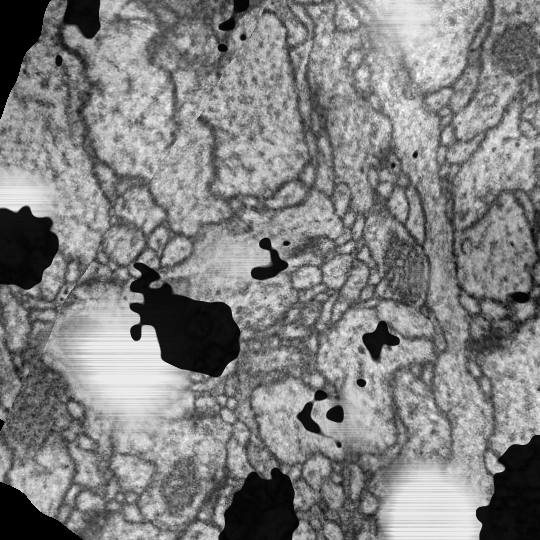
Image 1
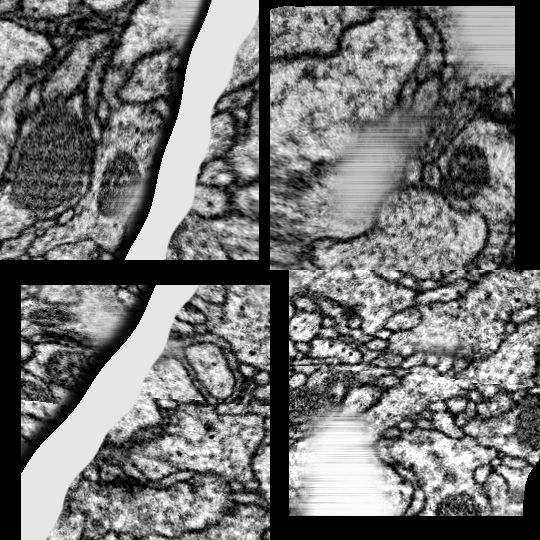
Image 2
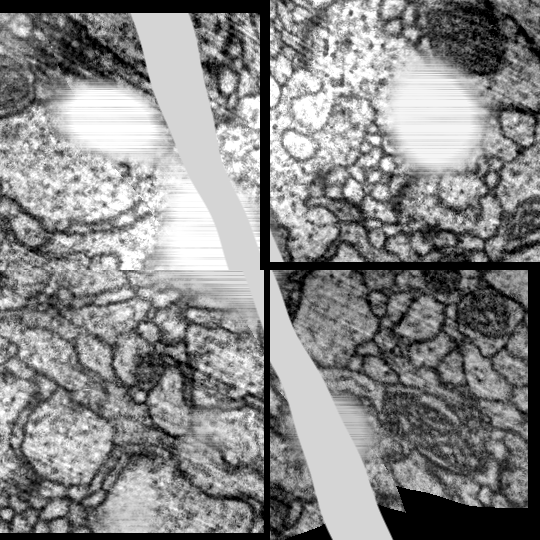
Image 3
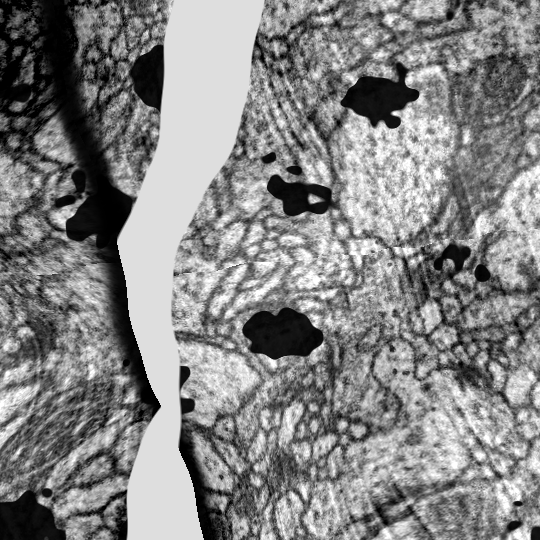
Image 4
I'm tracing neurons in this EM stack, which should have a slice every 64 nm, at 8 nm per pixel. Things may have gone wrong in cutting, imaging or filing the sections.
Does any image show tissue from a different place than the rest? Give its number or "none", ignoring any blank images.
none

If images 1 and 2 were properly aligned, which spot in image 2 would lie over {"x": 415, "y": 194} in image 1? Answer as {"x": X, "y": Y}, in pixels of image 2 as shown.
{"x": 387, "y": 389}

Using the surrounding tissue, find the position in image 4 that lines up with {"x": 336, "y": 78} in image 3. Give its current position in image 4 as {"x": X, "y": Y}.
{"x": 425, "y": 401}

